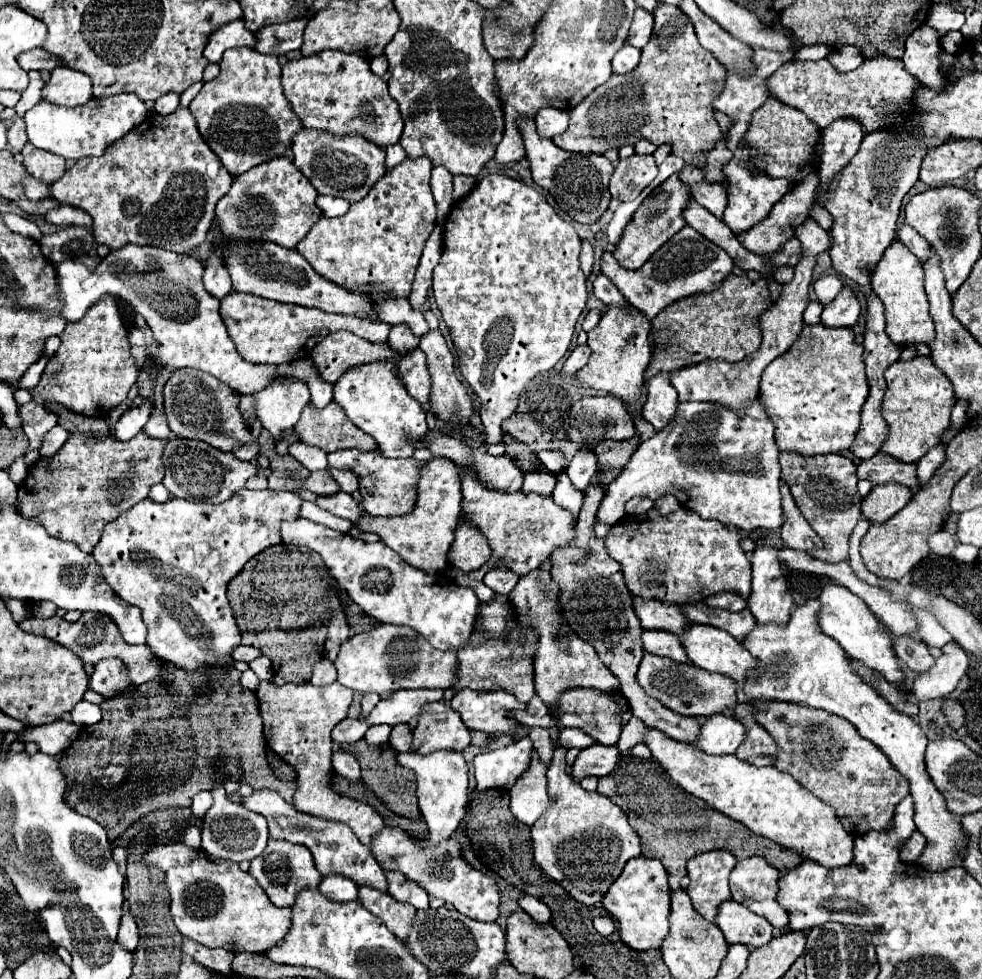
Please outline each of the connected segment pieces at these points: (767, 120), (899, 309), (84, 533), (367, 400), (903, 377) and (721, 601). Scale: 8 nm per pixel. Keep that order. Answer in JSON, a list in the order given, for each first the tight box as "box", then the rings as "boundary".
[{"box":[747,97,823,181],"boundary":[[[769,97],[767,103],[753,113],[753,121],[747,131],[747,143],[751,145],[755,167],[759,167],[759,171],[767,171],[767,175],[771,177],[803,181],[809,173],[819,169],[819,155],[823,149],[819,127],[809,121],[801,111],[783,105],[775,97]]]},{"box":[871,241,935,347],"boundary":[[[893,241],[881,261],[877,263],[877,269],[871,279],[873,291],[881,297],[885,303],[885,317],[887,317],[887,335],[889,339],[899,345],[907,347],[913,343],[931,343],[935,335],[935,325],[929,315],[929,301],[923,289],[923,267],[919,259],[899,241]]]},{"box":[17,431,167,553],"boundary":[[[139,431],[127,443],[115,435],[69,435],[65,447],[51,457],[40,456],[27,479],[19,485],[17,509],[25,519],[37,519],[51,537],[75,543],[91,553],[101,539],[103,527],[123,511],[143,501],[155,483],[163,481],[163,447],[167,439],[151,439]]]},{"box":[333,359,429,457],"boundary":[[[397,359],[373,361],[345,371],[333,387],[333,397],[355,425],[377,441],[377,447],[383,455],[411,457],[417,449],[415,445],[423,441],[423,435],[429,429],[425,421],[425,411],[421,403],[417,403],[403,387],[397,375],[395,361]]]},{"box":[879,357,957,463],"boundary":[[[927,357],[895,361],[887,367],[885,381],[887,391],[881,401],[881,413],[889,425],[889,433],[879,451],[903,463],[917,463],[931,447],[941,443],[941,435],[951,423],[951,409],[957,403],[953,385]]]},{"box":[703,593,747,611],"boundary":[[[719,593],[719,595],[711,595],[707,599],[703,599],[703,603],[707,607],[713,607],[713,609],[727,609],[727,611],[743,611],[747,607],[747,601],[739,599],[739,595],[735,593]]]}]

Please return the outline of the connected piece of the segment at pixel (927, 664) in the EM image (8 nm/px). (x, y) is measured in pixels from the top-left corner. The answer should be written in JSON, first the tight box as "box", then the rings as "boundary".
{"box":[893,637,935,673],"boundary":[[[893,637],[895,651],[899,659],[913,671],[913,673],[925,673],[935,665],[935,659],[931,657],[925,643],[915,641],[911,637]]]}

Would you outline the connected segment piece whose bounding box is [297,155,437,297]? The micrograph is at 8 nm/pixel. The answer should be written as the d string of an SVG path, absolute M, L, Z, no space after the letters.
M407 157L389 169L367 197L353 203L345 215L333 219L321 217L297 245L297 251L319 275L345 289L373 285L395 297L407 297L423 245L435 227L437 207L429 187L431 169L429 157Z

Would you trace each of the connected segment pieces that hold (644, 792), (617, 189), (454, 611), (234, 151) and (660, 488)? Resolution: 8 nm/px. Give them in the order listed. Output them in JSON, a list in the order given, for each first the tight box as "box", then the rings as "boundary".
[{"box":[597,755,801,891],"boundary":[[[623,755],[619,767],[615,767],[611,775],[599,779],[597,791],[615,801],[629,817],[629,825],[641,837],[643,855],[655,857],[665,865],[669,873],[671,891],[679,891],[679,881],[685,877],[687,861],[703,851],[727,849],[737,859],[761,855],[781,873],[787,873],[801,863],[801,857],[795,851],[787,851],[785,847],[771,843],[771,839],[755,835],[743,823],[715,811],[701,799],[685,793],[655,759],[639,759],[633,755]]]},{"box":[609,155,657,201],"boundary":[[[631,155],[615,165],[615,171],[609,181],[609,191],[613,199],[631,201],[655,177],[657,177],[657,165],[653,155]]]},{"box":[281,519,479,651],"boundary":[[[295,519],[281,525],[281,539],[285,545],[301,545],[317,551],[325,561],[329,575],[337,585],[373,619],[379,623],[407,625],[421,633],[435,649],[461,651],[473,631],[473,619],[479,599],[471,587],[457,583],[441,583],[439,577],[423,573],[405,563],[383,541],[365,543],[351,535],[333,531],[309,519]]]},{"box":[189,47,303,177],"boundary":[[[233,47],[223,53],[219,77],[203,85],[189,109],[197,119],[203,139],[233,177],[285,155],[291,147],[291,137],[303,127],[283,95],[277,57],[247,47]]]},{"box":[597,401,783,531],"boundary":[[[689,401],[679,403],[675,419],[651,439],[641,441],[637,451],[631,455],[631,461],[617,479],[609,485],[605,499],[601,501],[597,521],[615,525],[623,517],[623,507],[633,497],[651,497],[659,499],[665,493],[675,495],[679,503],[687,509],[693,509],[703,519],[717,519],[725,525],[735,525],[743,531],[753,529],[779,529],[783,525],[783,505],[779,493],[779,449],[775,447],[775,425],[759,403],[751,401],[745,407],[729,409],[721,403],[703,403]]]}]

